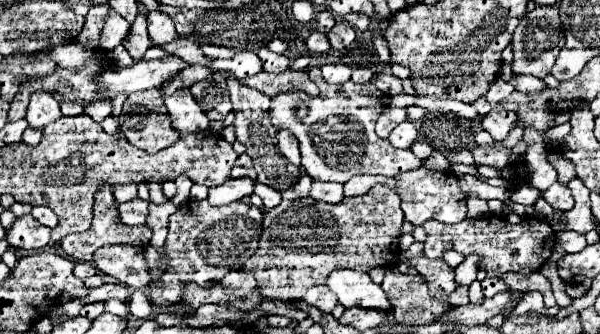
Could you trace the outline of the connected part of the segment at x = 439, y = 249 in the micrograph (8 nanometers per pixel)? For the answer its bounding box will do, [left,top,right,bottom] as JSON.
[422,216,554,276]

